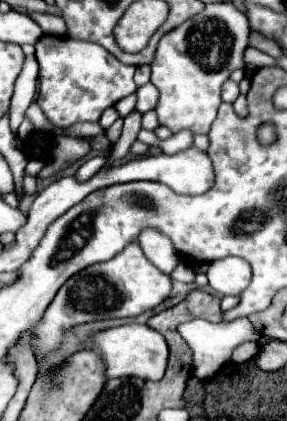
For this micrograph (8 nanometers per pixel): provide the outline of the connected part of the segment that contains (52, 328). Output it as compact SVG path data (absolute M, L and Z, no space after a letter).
M135 240L127 244L125 250L121 250L111 260L99 262L95 266L81 270L79 274L73 274L61 286L61 292L57 292L53 304L49 304L49 308L45 310L45 316L37 326L37 340L31 342L31 346L37 352L37 356L45 356L55 346L61 344L63 332L75 324L95 322L105 318L139 316L147 310L153 310L165 298L169 298L171 286L173 286L171 276L161 272L157 266L153 266L143 254L141 244Z

